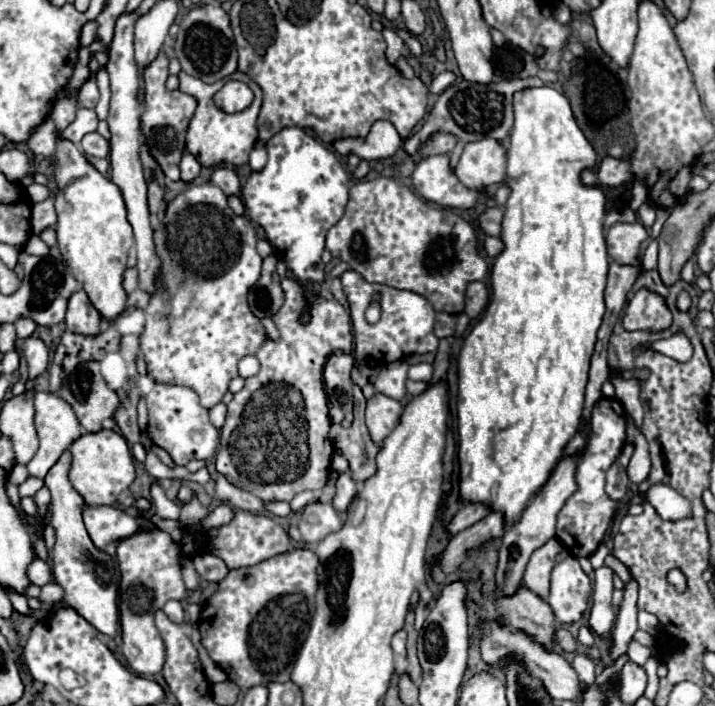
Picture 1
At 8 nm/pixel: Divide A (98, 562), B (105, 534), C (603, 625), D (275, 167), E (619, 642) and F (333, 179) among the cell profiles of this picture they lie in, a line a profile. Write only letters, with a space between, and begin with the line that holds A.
A
B
C
D F
E

